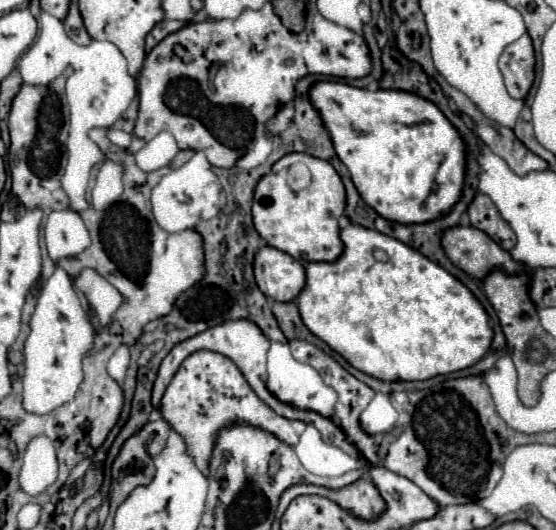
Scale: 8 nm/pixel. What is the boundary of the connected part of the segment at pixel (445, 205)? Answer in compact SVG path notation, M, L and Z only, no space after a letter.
M318 82L318 84L314 84L312 90L310 90L310 98L312 98L312 104L318 108L320 116L324 118L324 124L328 126L328 132L332 134L332 142L336 146L336 154L346 164L346 168L350 170L354 186L358 188L358 192L364 198L364 202L368 206L372 206L382 218L392 220L392 222L400 222L400 224L424 224L424 222L432 222L436 218L448 214L454 208L454 204L460 200L462 186L464 186L464 174L466 174L466 144L460 138L458 130L438 110L436 104L432 104L430 100L426 100L426 98L422 98L418 94L412 94L412 92L402 92L402 90L376 90L376 92L370 92L370 90L354 88L354 86L340 84L340 82Z

